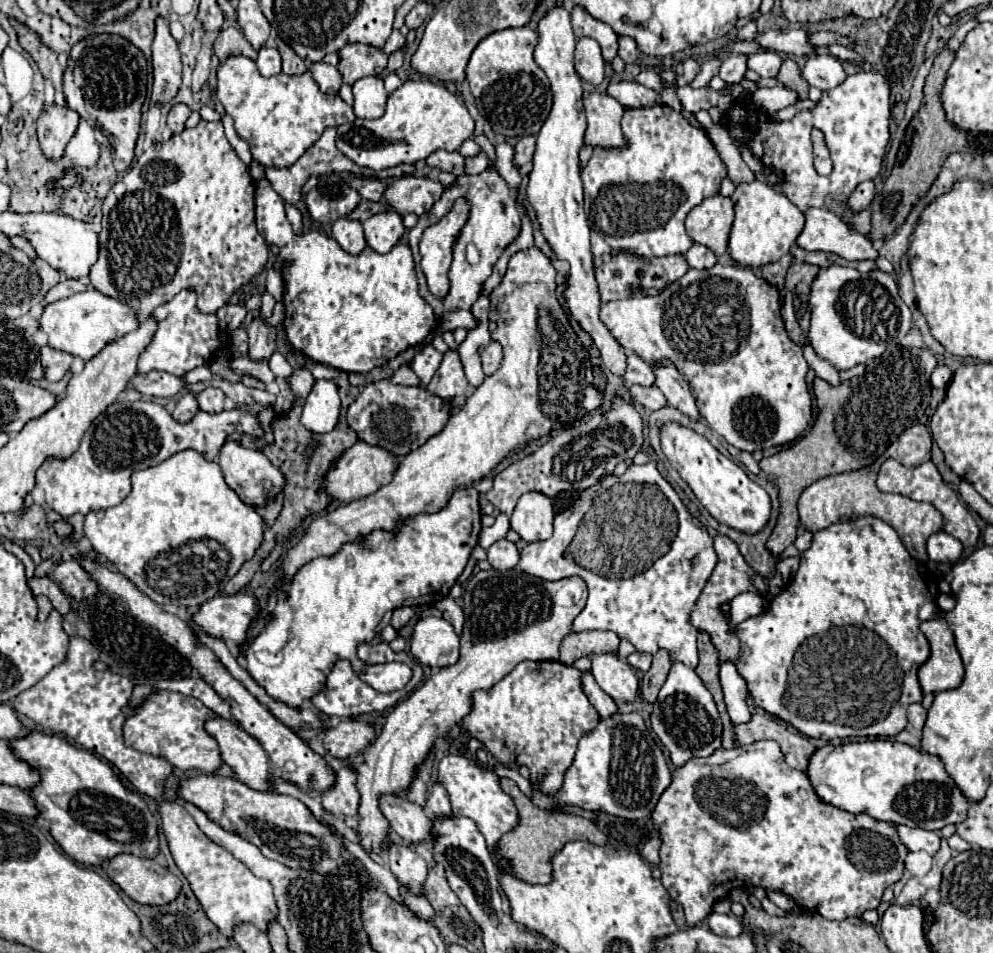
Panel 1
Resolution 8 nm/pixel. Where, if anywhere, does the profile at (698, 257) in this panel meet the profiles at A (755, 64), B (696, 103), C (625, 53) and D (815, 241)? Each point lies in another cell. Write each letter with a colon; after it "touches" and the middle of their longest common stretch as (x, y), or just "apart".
A: apart
B: apart
C: apart
D: apart

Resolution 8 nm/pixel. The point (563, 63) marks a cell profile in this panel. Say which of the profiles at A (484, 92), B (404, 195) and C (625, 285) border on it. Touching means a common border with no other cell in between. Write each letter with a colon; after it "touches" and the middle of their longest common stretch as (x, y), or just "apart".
A: touches (547, 79)
B: apart
C: touches (596, 281)

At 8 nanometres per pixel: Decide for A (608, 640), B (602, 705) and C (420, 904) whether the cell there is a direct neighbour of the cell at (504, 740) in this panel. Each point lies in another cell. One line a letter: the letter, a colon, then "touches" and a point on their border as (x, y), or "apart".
A: touches (564, 663)
B: touches (587, 696)
C: apart

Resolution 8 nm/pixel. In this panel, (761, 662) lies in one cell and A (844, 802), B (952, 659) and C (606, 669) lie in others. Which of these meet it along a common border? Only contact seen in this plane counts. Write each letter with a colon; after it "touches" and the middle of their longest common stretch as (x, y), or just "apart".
A: touches (880, 737)
B: touches (929, 647)
C: apart

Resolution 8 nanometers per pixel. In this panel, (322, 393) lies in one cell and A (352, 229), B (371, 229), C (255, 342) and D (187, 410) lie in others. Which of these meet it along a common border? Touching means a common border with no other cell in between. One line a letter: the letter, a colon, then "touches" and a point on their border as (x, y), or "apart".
A: apart
B: apart
C: apart
D: apart

